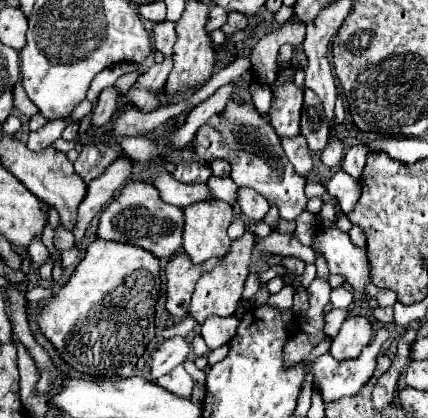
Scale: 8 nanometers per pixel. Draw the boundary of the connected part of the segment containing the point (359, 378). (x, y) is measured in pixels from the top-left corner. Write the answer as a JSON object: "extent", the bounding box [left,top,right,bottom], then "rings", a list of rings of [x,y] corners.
{"extent":[312,328,388,402],"rings":[[[386,328],[376,330],[374,340],[354,360],[338,362],[330,354],[324,354],[314,360],[312,374],[320,386],[320,394],[324,402],[334,402],[342,396],[354,396],[358,388],[362,388],[370,380],[376,368],[376,356],[382,344],[386,342],[386,338],[388,338]]]}

